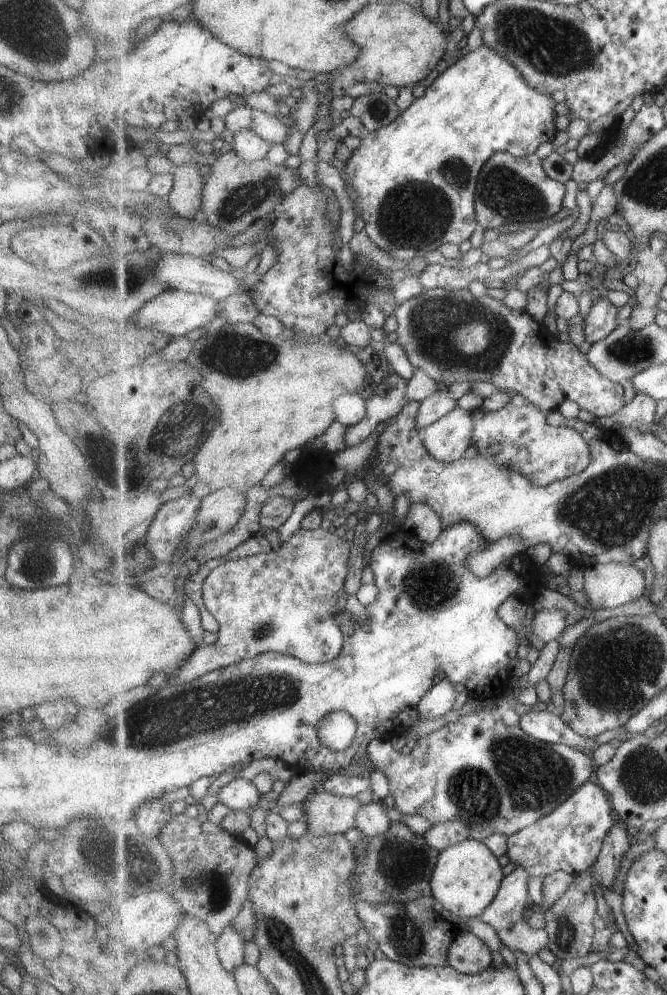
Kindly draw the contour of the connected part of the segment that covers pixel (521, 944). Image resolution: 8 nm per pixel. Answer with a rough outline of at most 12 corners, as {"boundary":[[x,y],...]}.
{"boundary":[[518,867],[478,916],[514,952],[549,948],[547,929],[524,918],[530,880]]}

